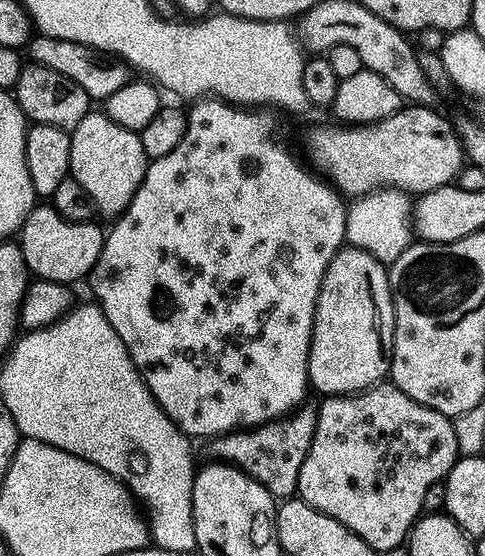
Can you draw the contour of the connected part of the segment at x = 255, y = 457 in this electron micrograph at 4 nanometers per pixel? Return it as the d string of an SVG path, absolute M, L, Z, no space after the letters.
M307 402L270 424L236 430L226 436L216 436L210 441L211 452L215 455L212 457L216 461L241 469L246 476L251 476L258 484L265 486L265 490L269 490L272 497L294 497L299 491L301 466L309 454L318 417L316 405Z

